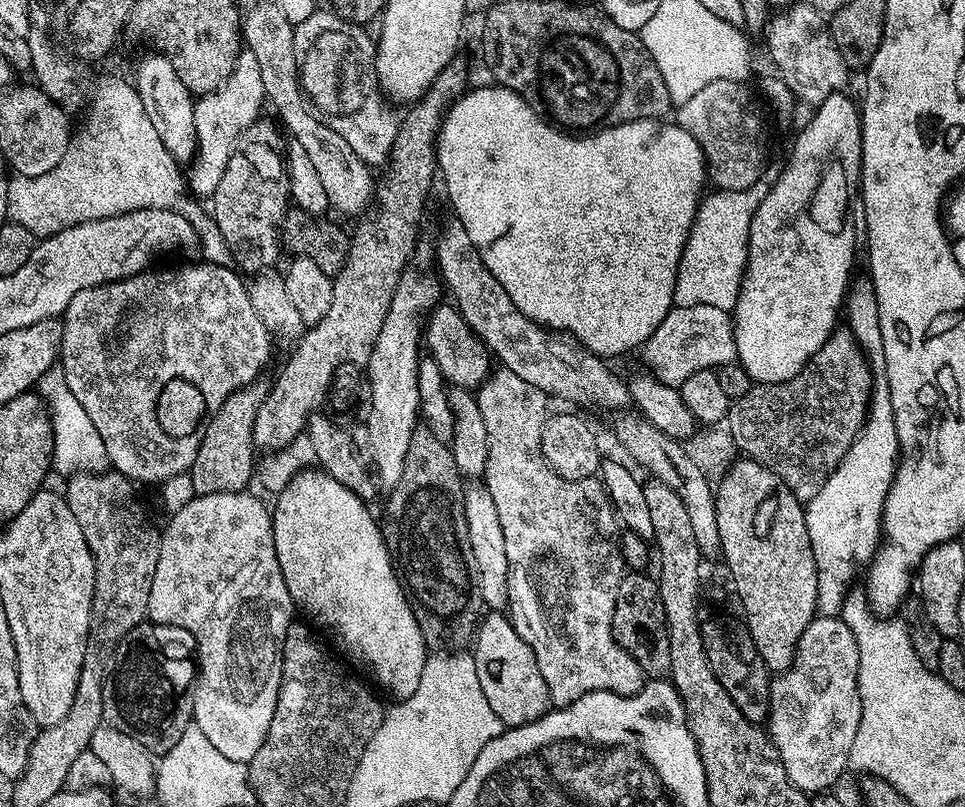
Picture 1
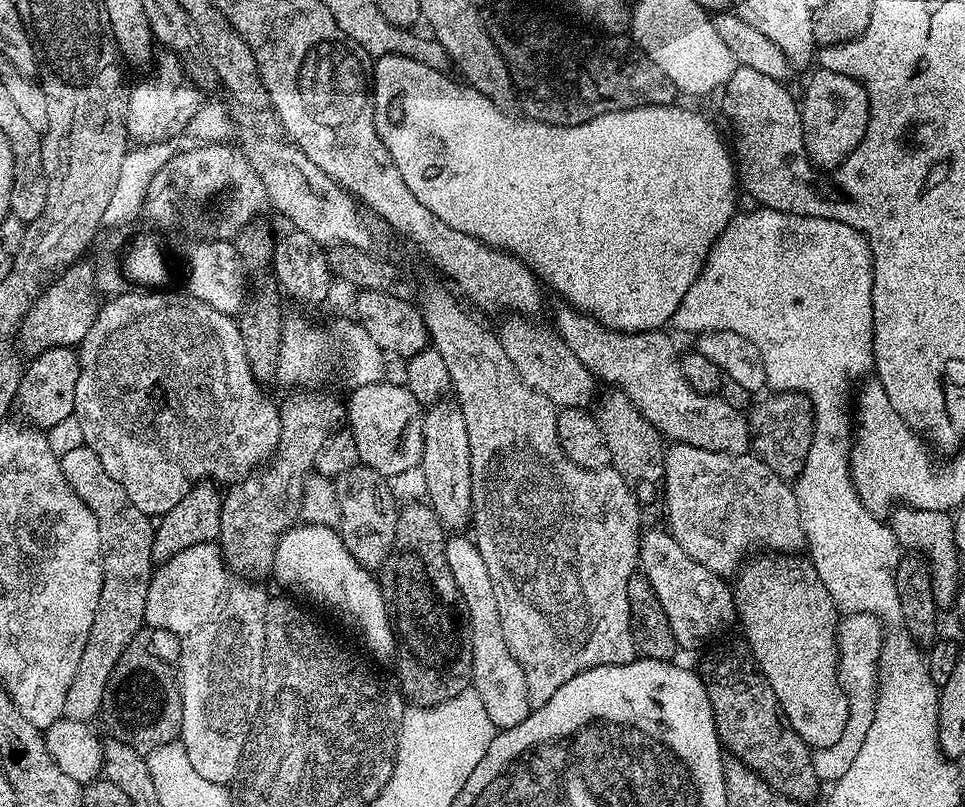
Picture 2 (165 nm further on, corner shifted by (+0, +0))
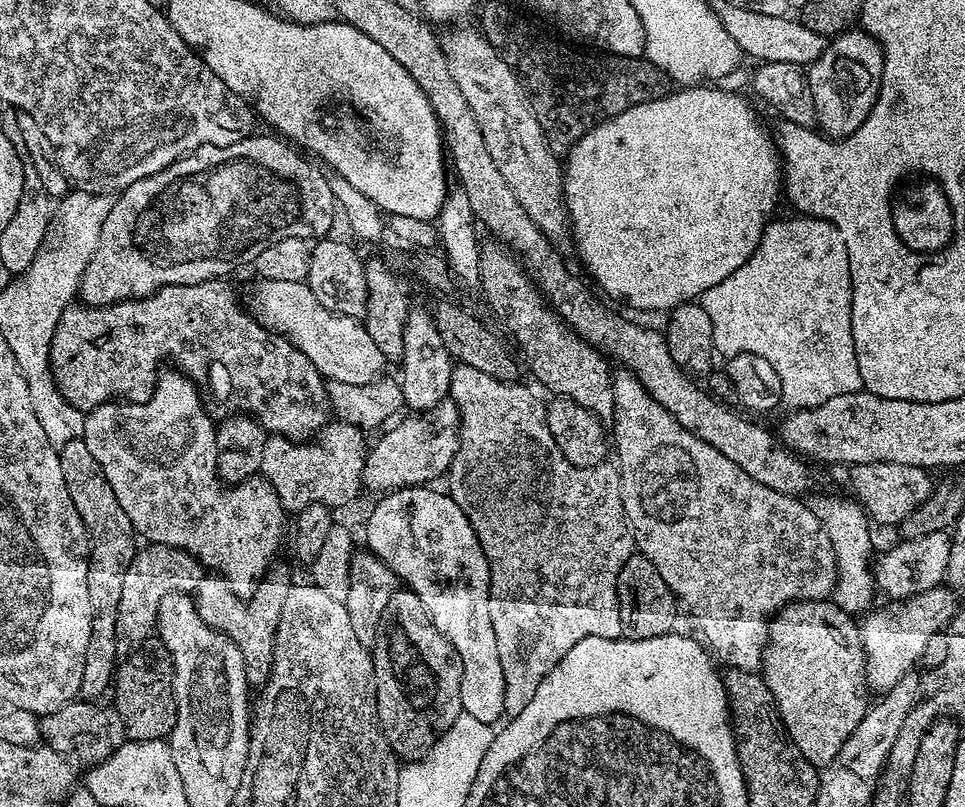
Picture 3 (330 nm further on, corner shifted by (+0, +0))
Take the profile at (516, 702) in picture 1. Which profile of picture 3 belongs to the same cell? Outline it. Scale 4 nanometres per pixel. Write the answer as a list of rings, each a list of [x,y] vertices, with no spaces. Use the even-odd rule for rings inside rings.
[[[432,486],[397,488],[394,492],[381,495],[368,516],[364,536],[368,539],[367,551],[373,552],[379,560],[386,562],[392,573],[418,598],[432,615],[432,621],[444,637],[451,642],[462,662],[462,712],[478,722],[493,726],[501,723],[506,698],[506,678],[502,672],[502,658],[498,658],[498,641],[494,638],[494,626],[490,622],[490,566],[474,526],[462,514],[460,507],[452,501],[447,491],[435,492]]]

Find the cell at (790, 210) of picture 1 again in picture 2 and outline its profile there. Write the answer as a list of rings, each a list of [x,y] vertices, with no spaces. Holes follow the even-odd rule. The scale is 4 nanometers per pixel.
[[[820,68],[808,80],[804,88],[804,100],[799,101],[800,121],[804,127],[804,149],[808,157],[812,159],[813,165],[820,170],[831,170],[837,168],[841,162],[854,151],[862,142],[868,125],[868,95],[864,85],[855,80],[853,76],[838,74],[834,70]]]

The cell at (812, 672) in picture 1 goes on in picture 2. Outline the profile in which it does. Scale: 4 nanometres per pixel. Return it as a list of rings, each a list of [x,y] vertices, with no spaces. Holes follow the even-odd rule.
[[[849,612],[839,621],[836,642],[840,646],[841,658],[838,674],[848,693],[848,717],[846,730],[842,730],[842,738],[832,746],[818,748],[813,751],[814,774],[822,782],[835,782],[850,770],[854,758],[858,758],[858,750],[862,750],[862,742],[866,742],[866,734],[874,722],[876,709],[876,689],[880,671],[880,652],[886,639],[885,625],[879,616],[871,616],[866,612]]]

